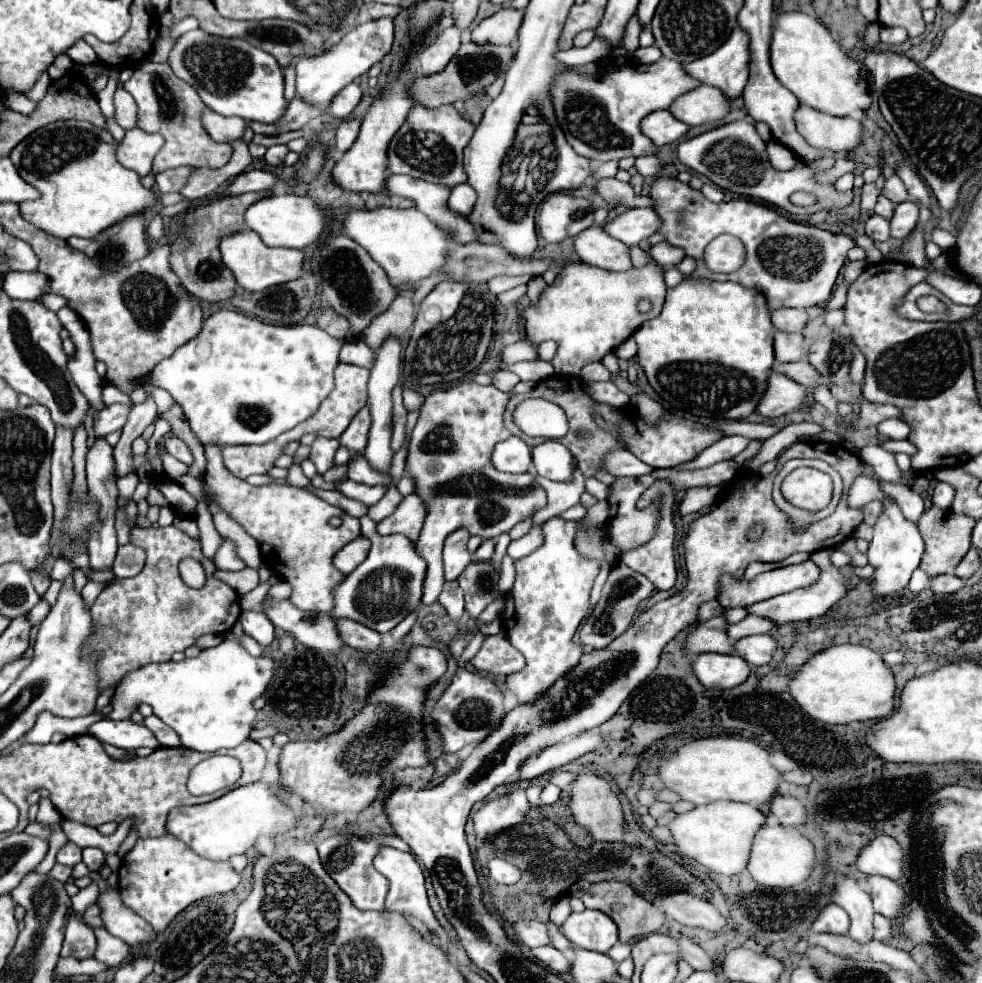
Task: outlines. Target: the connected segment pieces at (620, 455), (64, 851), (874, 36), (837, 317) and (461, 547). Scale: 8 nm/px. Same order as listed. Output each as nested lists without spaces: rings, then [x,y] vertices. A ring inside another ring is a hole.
[[[613,450],[613,454],[609,454],[609,458],[605,462],[609,462],[609,472],[615,474],[615,476],[639,478],[643,474],[651,474],[653,472],[651,466],[641,462],[629,450]]]
[[[69,842],[69,846],[61,848],[57,854],[57,862],[63,866],[75,866],[81,862],[81,848],[73,842]]]
[[[871,22],[869,26],[867,26],[867,30],[865,30],[865,34],[863,34],[863,44],[865,44],[865,48],[869,48],[869,50],[875,50],[877,48],[877,44],[879,44],[879,24],[877,22]]]
[[[833,310],[825,316],[825,326],[831,330],[839,330],[843,324],[843,310]]]
[[[455,530],[445,538],[443,546],[443,568],[445,568],[445,580],[457,580],[461,572],[471,562],[471,552],[467,550],[469,534],[465,530]]]

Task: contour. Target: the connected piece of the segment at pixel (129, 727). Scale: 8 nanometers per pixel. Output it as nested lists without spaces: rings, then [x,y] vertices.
[[[131,718],[125,720],[99,720],[89,728],[89,734],[99,738],[105,744],[125,748],[125,750],[137,750],[141,746],[159,748],[159,742],[153,738],[153,734],[143,726],[133,722]]]

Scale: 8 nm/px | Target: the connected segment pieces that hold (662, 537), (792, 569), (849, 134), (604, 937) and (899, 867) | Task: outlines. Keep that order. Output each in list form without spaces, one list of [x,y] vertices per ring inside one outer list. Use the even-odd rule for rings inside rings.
[[[655,482],[653,486],[649,487],[649,490],[642,494],[637,501],[636,507],[639,510],[647,507],[657,496],[661,498],[661,508],[659,522],[657,522],[657,528],[655,528],[655,534],[653,538],[647,542],[647,544],[641,544],[633,550],[627,550],[625,554],[621,554],[621,562],[625,562],[631,570],[635,572],[641,572],[643,576],[647,576],[649,580],[655,585],[658,590],[670,590],[674,587],[676,582],[677,569],[674,559],[673,538],[675,538],[675,526],[673,526],[673,512],[677,508],[677,502],[675,502],[675,490],[667,484],[667,482]]]
[[[807,560],[807,562],[801,562],[801,564],[793,564],[793,566],[783,566],[783,568],[771,570],[771,572],[763,572],[763,574],[755,576],[753,580],[733,578],[731,574],[723,574],[719,578],[717,602],[721,606],[725,606],[725,608],[749,606],[753,602],[761,602],[761,600],[767,600],[767,598],[773,598],[773,596],[779,596],[779,594],[787,594],[787,592],[793,592],[793,590],[799,590],[799,588],[807,588],[813,582],[817,582],[819,576],[821,576],[821,570],[819,570],[819,566],[813,560]]]
[[[799,104],[795,110],[795,124],[797,132],[819,150],[847,154],[847,150],[861,142],[861,122],[837,118],[807,104]]]
[[[601,910],[573,912],[561,924],[563,936],[577,948],[607,952],[617,938],[617,924]]]
[[[877,834],[859,850],[855,866],[863,874],[879,874],[897,880],[903,874],[903,852],[891,836]]]

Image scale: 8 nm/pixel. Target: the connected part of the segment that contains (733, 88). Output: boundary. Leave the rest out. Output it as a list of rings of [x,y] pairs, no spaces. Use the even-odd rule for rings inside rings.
[[[735,28],[733,34],[727,38],[727,42],[723,46],[719,46],[719,50],[715,50],[713,54],[699,58],[691,64],[683,64],[683,70],[695,78],[701,84],[709,84],[719,88],[727,100],[735,100],[741,96],[745,84],[747,84],[747,76],[749,76],[749,38],[745,36],[745,32],[741,28]]]

